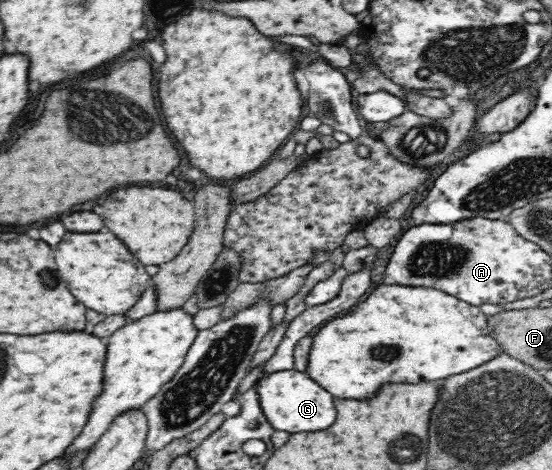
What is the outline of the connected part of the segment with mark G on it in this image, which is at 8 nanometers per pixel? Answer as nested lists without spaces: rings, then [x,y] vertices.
[[[296,369],[270,372],[258,380],[256,385],[258,402],[266,419],[274,430],[284,432],[316,432],[334,424],[334,396],[318,386],[312,377]]]

